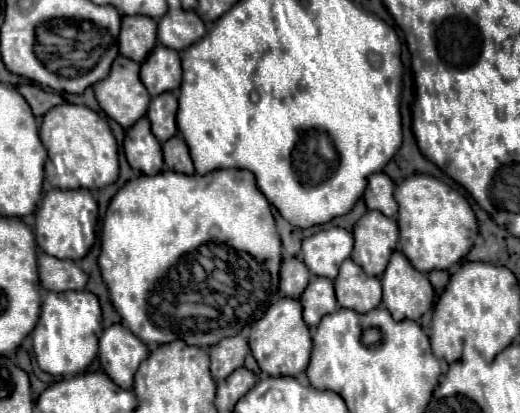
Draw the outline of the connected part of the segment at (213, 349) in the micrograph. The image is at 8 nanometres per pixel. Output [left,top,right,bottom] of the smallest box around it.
[210,336,248,382]

